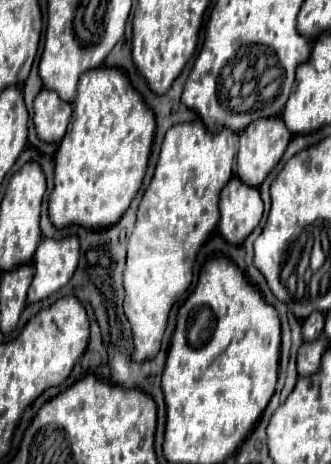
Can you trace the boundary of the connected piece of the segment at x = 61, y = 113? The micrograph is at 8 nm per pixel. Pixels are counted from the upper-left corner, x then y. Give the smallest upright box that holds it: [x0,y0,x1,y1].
[34,89,72,143]

